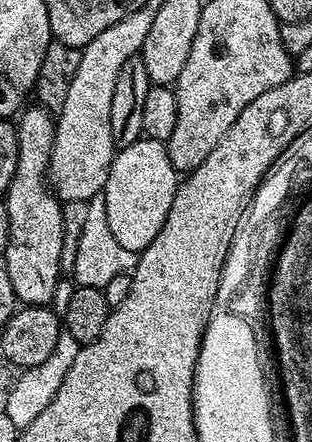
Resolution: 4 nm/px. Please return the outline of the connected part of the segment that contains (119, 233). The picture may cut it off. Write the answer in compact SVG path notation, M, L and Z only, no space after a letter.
M143 137L125 144L115 154L106 188L101 194L106 202L108 226L124 249L141 253L156 241L156 233L164 229L168 209L172 209L172 197L176 197L179 182L180 173L172 165L161 139Z

